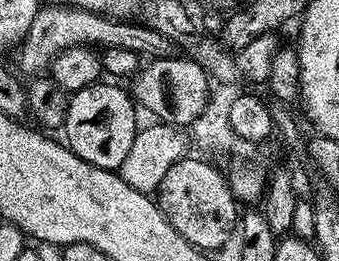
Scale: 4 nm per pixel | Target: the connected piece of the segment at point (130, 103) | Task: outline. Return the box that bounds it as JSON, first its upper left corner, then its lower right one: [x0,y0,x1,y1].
[61,81,139,171]

